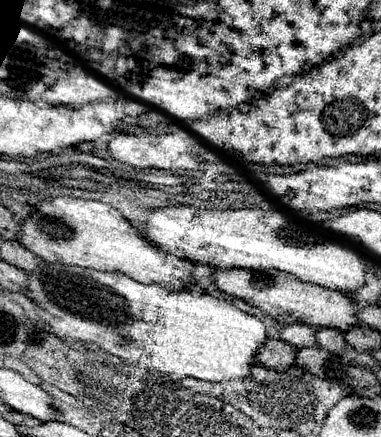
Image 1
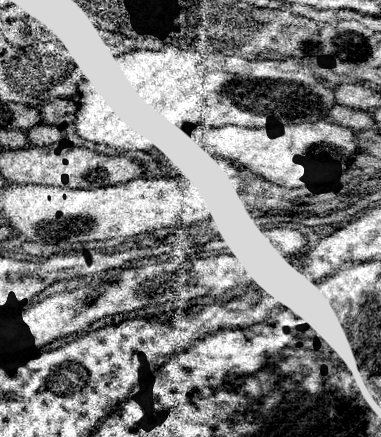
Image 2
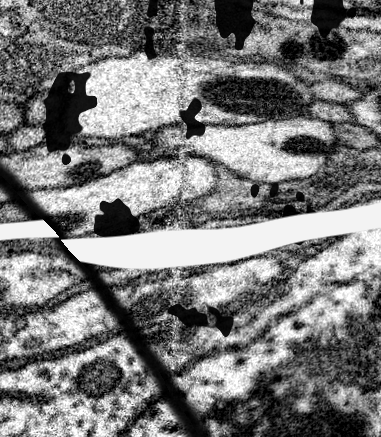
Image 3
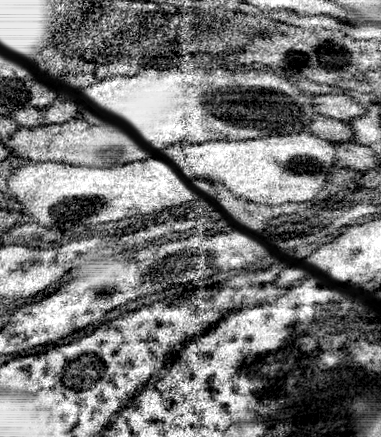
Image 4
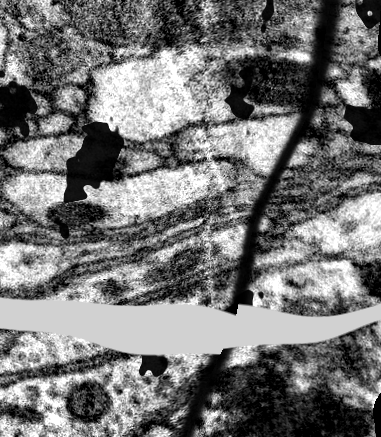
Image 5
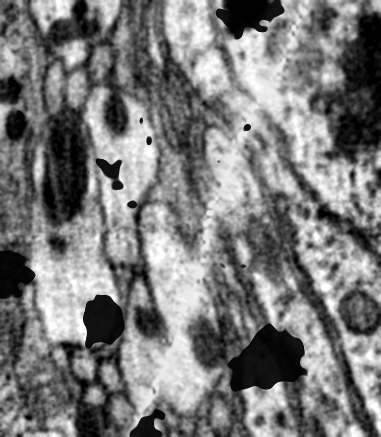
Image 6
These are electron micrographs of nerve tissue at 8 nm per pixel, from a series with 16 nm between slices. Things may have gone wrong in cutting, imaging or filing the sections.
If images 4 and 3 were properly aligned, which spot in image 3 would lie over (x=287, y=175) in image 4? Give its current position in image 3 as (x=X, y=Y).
(x=284, y=154)

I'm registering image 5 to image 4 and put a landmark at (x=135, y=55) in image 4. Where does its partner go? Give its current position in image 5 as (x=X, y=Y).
(x=149, y=37)

